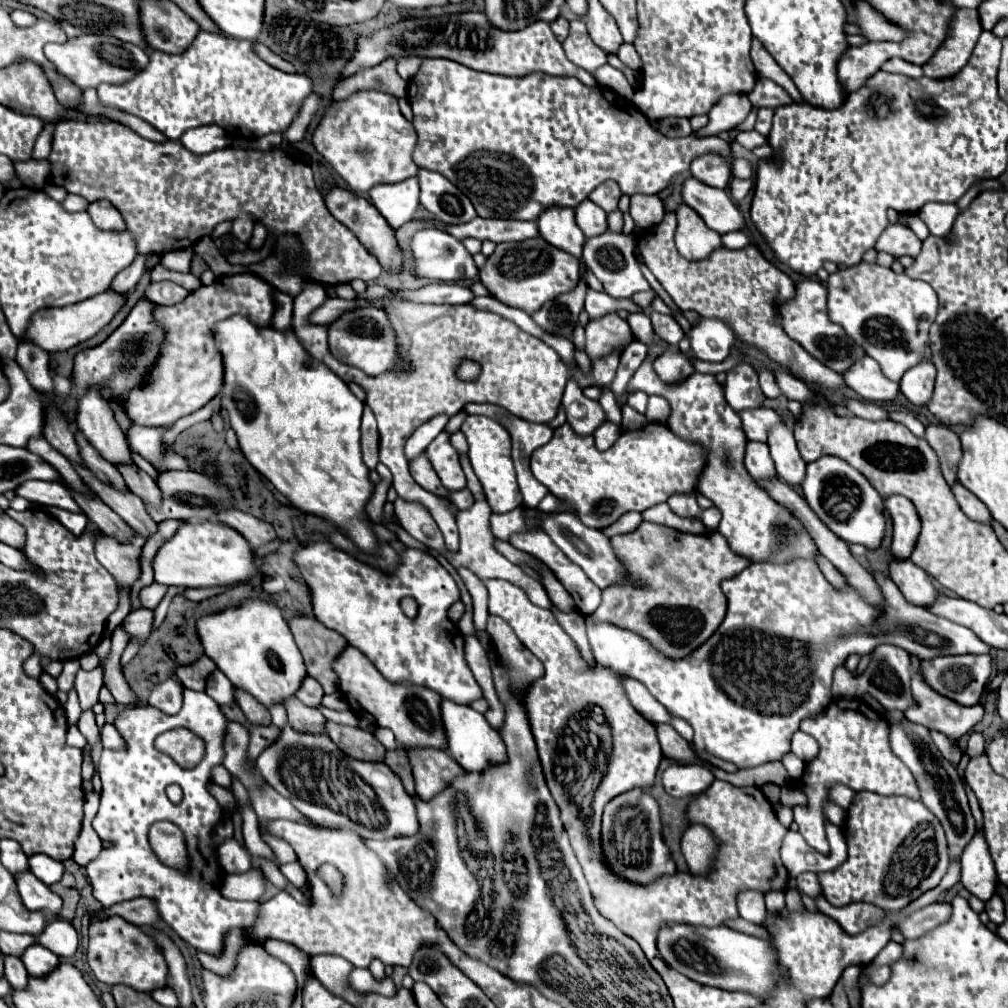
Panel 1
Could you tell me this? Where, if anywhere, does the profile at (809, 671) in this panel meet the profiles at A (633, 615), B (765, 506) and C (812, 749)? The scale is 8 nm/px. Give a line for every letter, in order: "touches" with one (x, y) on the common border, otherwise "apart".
A: touches (655, 647)
B: touches (785, 561)
C: touches (791, 739)

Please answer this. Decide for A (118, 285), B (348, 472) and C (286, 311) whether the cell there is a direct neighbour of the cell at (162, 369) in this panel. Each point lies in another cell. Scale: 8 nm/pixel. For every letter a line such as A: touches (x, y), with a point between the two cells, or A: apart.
A: apart
B: touches (216, 344)
C: touches (273, 306)

